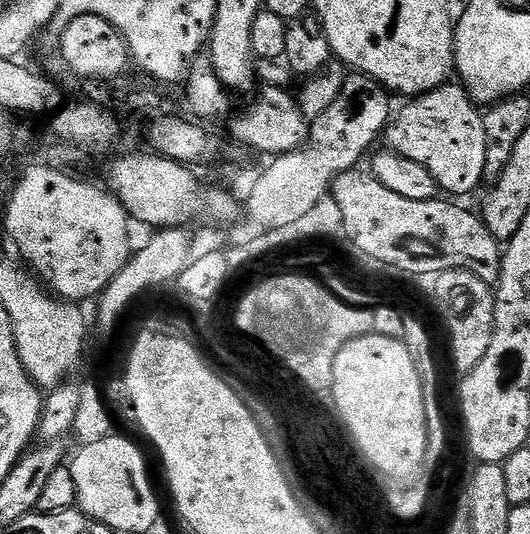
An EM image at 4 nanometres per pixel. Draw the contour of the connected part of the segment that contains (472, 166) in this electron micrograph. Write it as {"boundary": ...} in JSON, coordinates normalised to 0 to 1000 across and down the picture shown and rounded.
{"boundary":[[[845,154],[800,180],[770,185],[760,204],[732,230],[726,242],[728,275],[747,292],[772,296],[772,303],[794,303],[817,333],[825,333],[830,354],[858,371],[881,367],[904,343],[915,337],[915,228],[911,210],[900,200],[879,165],[866,154]]]}

